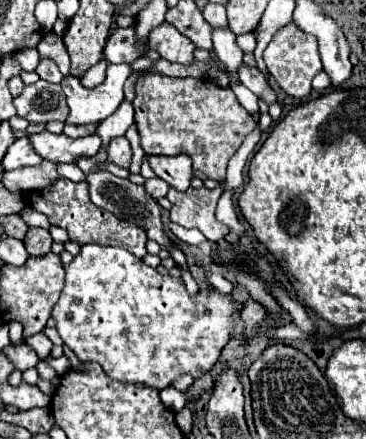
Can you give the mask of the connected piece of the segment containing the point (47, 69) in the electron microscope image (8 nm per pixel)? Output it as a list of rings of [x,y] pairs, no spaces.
[[[42,59],[40,65],[38,65],[38,69],[36,69],[36,73],[40,75],[40,79],[52,79],[54,83],[62,81],[62,73],[58,71],[56,63],[50,61],[50,59]]]

